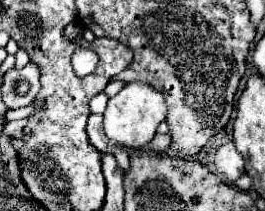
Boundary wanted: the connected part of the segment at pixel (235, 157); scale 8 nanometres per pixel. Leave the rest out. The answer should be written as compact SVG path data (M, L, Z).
M226 143L226 145L216 149L214 163L216 163L218 173L230 185L244 173L244 157L236 151L236 147L232 143Z

